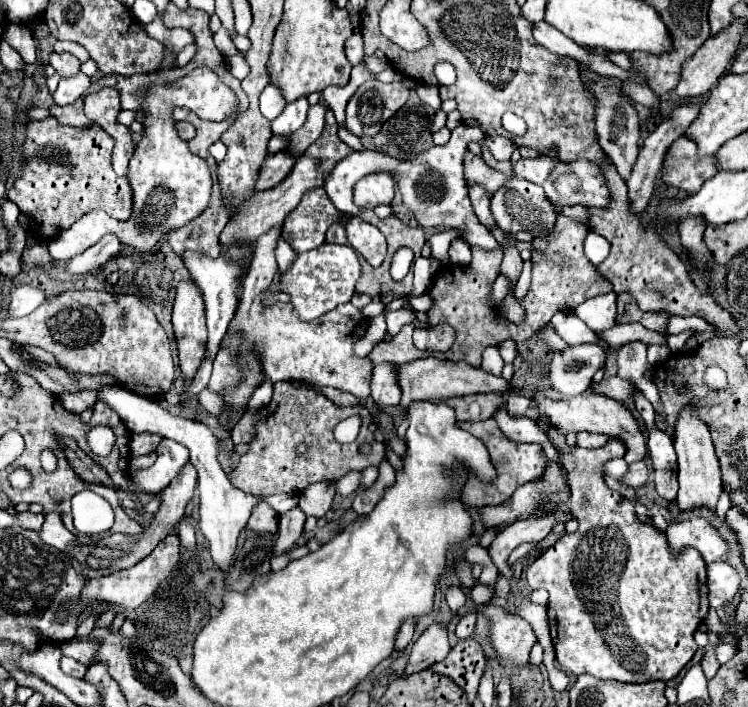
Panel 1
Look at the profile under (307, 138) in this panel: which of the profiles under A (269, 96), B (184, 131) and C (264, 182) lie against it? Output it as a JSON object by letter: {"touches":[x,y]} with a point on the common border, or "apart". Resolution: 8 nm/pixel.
{"A":"apart","B":"apart","C":{"touches":[289,152]}}

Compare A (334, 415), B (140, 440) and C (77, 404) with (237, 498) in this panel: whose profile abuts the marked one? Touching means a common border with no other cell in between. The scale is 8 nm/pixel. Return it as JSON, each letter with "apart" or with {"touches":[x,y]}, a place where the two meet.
{"A":{"touches":[254,494]},"B":{"touches":[148,432]},"C":{"touches":[96,395]}}

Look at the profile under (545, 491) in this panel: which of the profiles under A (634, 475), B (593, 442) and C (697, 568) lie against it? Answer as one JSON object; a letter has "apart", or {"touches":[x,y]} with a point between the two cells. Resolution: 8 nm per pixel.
{"A":"apart","B":"apart","C":{"touches":[568,484]}}

